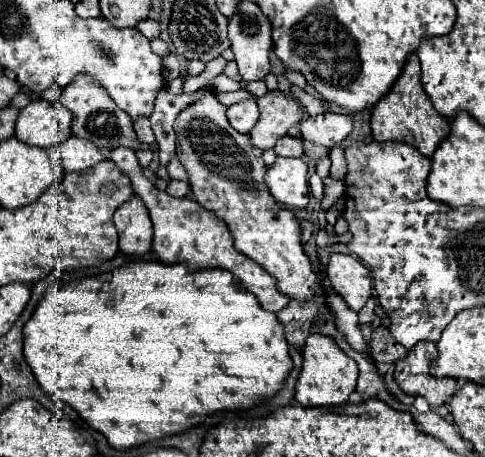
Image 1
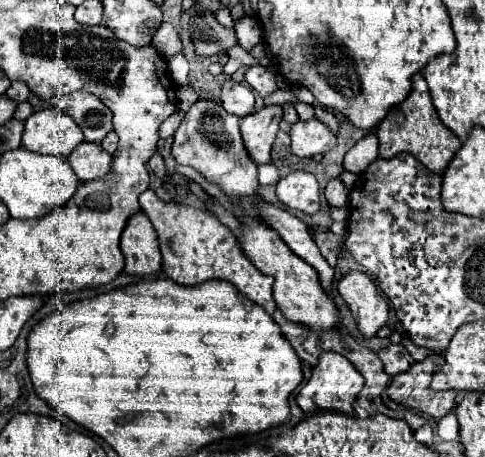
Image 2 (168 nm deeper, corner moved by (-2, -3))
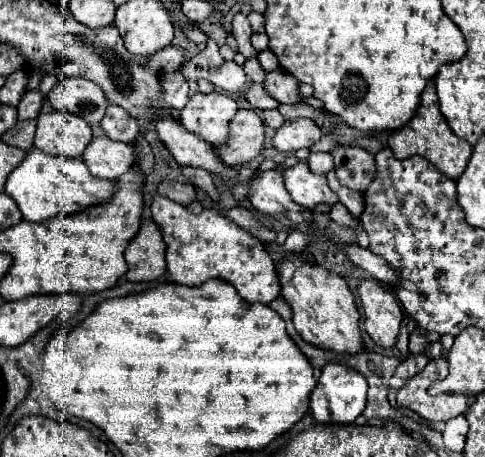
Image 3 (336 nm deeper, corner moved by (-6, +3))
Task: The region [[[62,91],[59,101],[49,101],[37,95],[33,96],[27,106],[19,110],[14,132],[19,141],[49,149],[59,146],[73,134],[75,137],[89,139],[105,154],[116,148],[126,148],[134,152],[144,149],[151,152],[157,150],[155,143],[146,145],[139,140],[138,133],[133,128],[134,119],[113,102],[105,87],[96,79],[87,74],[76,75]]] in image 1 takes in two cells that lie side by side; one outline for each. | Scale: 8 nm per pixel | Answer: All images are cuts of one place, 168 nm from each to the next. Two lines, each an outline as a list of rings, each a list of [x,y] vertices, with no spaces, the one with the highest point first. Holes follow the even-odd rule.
[[[87,74],[76,75],[62,91],[60,103],[72,113],[71,132],[75,137],[89,139],[105,154],[116,148],[126,148],[134,152],[144,149],[151,150],[151,152],[157,150],[155,143],[146,145],[139,140],[138,133],[133,128],[134,119],[131,119],[126,111],[113,102],[105,87],[100,85],[96,79],[92,79]]]
[[[37,95],[19,110],[14,136],[29,145],[49,149],[71,137],[72,113],[59,101]]]

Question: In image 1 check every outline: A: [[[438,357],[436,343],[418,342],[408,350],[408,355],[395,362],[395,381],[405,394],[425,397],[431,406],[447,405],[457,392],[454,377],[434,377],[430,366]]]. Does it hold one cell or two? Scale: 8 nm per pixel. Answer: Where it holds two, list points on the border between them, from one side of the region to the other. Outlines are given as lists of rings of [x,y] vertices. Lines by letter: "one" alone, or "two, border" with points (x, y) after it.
A: one

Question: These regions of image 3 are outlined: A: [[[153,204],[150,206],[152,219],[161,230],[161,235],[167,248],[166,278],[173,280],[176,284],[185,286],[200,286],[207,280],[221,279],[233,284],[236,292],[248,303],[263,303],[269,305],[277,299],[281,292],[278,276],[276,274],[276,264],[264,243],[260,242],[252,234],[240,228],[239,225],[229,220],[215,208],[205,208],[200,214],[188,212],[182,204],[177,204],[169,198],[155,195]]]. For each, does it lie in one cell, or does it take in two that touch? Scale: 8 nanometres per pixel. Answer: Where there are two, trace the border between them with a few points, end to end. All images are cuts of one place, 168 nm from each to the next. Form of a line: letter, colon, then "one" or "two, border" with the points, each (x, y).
A: one

